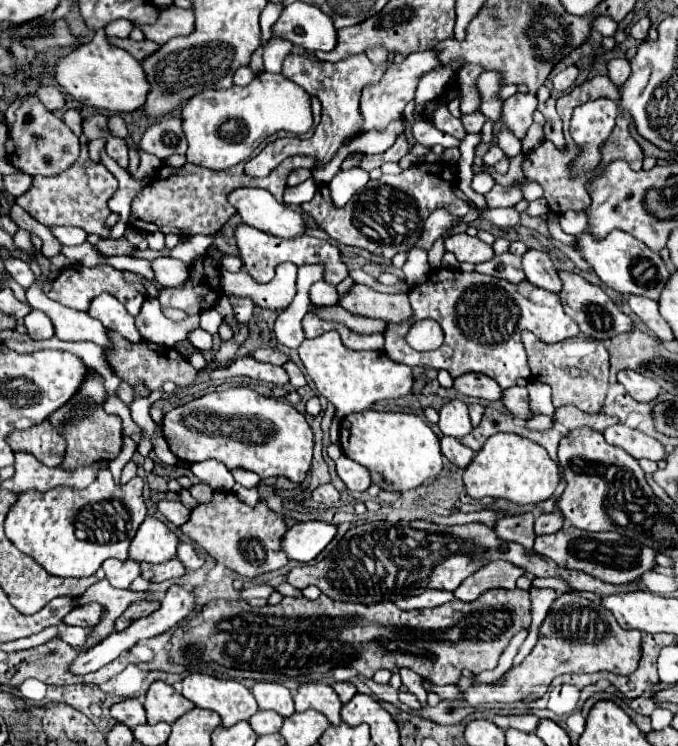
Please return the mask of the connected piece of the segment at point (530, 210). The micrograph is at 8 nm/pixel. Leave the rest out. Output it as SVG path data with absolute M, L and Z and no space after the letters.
M545 199L531 201L529 207L527 207L527 215L529 217L545 217L547 213L549 213L549 207L547 207L547 201Z

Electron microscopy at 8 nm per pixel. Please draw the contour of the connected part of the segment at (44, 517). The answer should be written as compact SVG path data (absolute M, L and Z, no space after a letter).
M101 469L87 489L55 487L43 493L21 493L5 519L5 535L47 573L57 577L89 577L105 559L129 557L129 543L145 517L141 477L133 477L127 485L117 485L111 471Z

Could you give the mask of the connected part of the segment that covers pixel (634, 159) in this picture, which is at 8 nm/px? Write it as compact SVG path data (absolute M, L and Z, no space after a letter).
M619 113L615 129L613 129L613 133L609 135L609 139L603 145L601 167L605 167L611 159L623 159L629 165L635 165L635 169L641 169L643 157L645 155L643 155L639 143L629 133L629 119L623 113Z

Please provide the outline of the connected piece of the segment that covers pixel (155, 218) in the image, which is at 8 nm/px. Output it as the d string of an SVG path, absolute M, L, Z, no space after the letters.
M289 157L285 159L269 177L265 179L251 179L243 173L243 163L235 165L233 169L227 171L211 171L199 165L191 165L185 163L183 167L175 169L171 165L161 165L161 169L157 171L157 177L153 183L145 185L133 199L131 203L131 217L145 221L145 223L153 223L159 227L161 233L175 233L181 239L189 237L189 235L211 235L215 233L219 227L223 227L229 217L233 217L235 209L229 205L227 195L233 189L239 187L261 187L267 189L277 201L283 201L283 189L285 189L285 179L289 177L289 173L293 169L305 167L305 169L313 169L317 165L315 157Z

